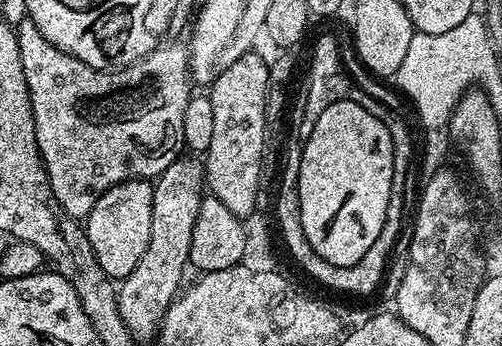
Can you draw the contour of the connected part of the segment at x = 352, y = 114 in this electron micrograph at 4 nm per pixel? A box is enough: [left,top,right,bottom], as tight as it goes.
[299,101,394,267]

